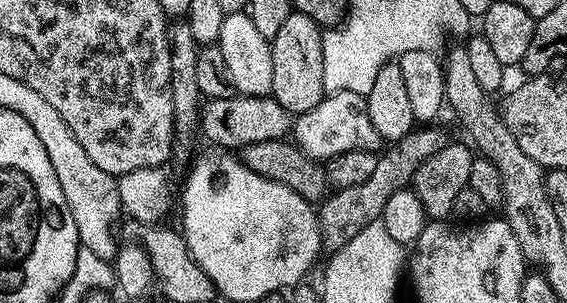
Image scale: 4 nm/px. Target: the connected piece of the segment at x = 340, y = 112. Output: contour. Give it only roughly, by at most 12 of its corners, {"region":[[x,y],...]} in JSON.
{"region":[[329,94],[297,114],[292,137],[323,163],[357,149],[378,153],[365,96]]}

